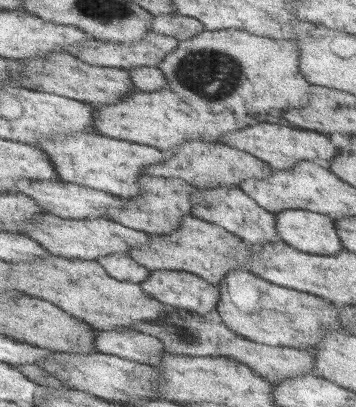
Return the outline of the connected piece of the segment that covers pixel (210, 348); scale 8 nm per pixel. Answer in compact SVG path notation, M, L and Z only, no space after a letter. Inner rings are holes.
M170 309L164 319L138 323L138 327L135 330L161 339L165 343L165 351L171 354L233 358L272 384L289 377L310 374L313 370L313 355L309 355L303 348L292 350L281 346L267 346L249 341L247 338L239 337L239 334L229 329L215 315L197 314L196 312L182 309L180 311Z

